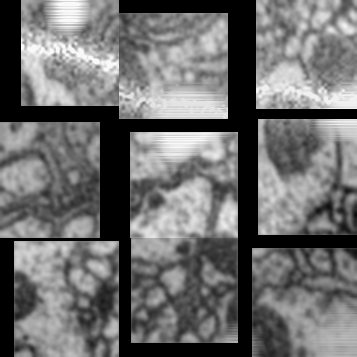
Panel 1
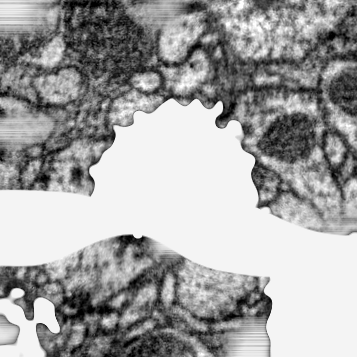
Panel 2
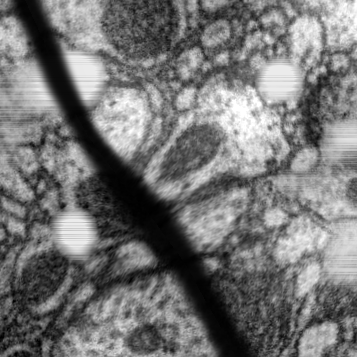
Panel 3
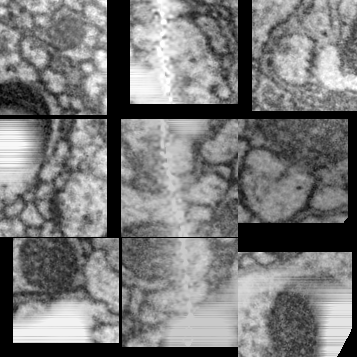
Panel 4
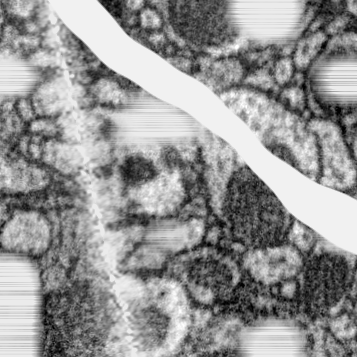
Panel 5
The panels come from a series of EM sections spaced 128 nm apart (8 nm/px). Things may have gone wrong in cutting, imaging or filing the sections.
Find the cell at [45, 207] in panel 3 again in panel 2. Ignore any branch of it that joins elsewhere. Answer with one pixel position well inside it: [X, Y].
[334, 149]

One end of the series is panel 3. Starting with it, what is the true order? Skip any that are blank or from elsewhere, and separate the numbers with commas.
3, 2, 4, 5, 1

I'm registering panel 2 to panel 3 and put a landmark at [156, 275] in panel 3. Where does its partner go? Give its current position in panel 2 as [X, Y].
[262, 46]

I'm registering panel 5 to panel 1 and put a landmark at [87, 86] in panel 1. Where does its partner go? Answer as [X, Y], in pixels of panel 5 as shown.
[64, 301]

